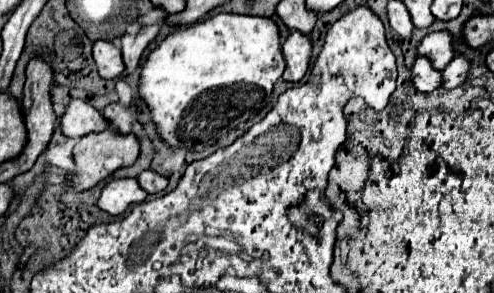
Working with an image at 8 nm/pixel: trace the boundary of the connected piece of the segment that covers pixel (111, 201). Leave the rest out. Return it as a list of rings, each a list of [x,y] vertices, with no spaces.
[[[111,179],[97,201],[97,205],[109,215],[123,215],[131,205],[143,203],[147,193],[137,179]]]

